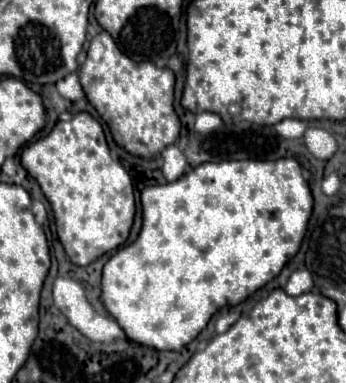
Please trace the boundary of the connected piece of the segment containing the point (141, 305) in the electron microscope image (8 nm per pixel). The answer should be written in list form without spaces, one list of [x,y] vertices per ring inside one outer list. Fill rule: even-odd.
[[[280,158],[280,160],[224,160],[221,162],[204,162],[200,166],[196,166],[194,170],[186,172],[182,178],[178,178],[176,182],[168,182],[168,184],[160,184],[160,186],[148,186],[142,190],[142,212],[144,212],[144,224],[140,230],[140,236],[136,238],[134,244],[128,244],[124,248],[120,248],[104,266],[102,272],[102,304],[104,308],[112,314],[112,318],[124,328],[124,332],[128,332],[128,338],[156,348],[156,350],[182,350],[186,344],[190,344],[210,322],[210,318],[228,306],[238,306],[240,302],[244,302],[250,294],[254,294],[258,288],[262,288],[264,284],[268,284],[270,280],[274,280],[280,270],[286,266],[286,262],[290,258],[296,256],[296,252],[300,250],[300,244],[304,240],[306,234],[306,226],[308,220],[312,216],[312,206],[314,206],[314,198],[312,192],[308,188],[308,182],[302,178],[302,168],[294,158]]]

